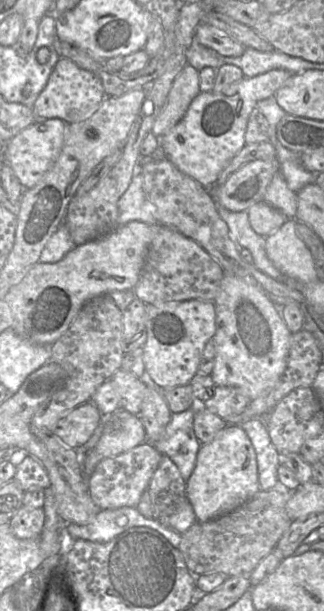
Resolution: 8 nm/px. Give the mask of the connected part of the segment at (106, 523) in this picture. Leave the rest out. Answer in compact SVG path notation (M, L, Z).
M137 507L100 510L94 520L86 525L70 523L67 532L73 540L106 543L132 527L148 527L161 533L173 546L178 547L181 534L156 519L144 517Z

